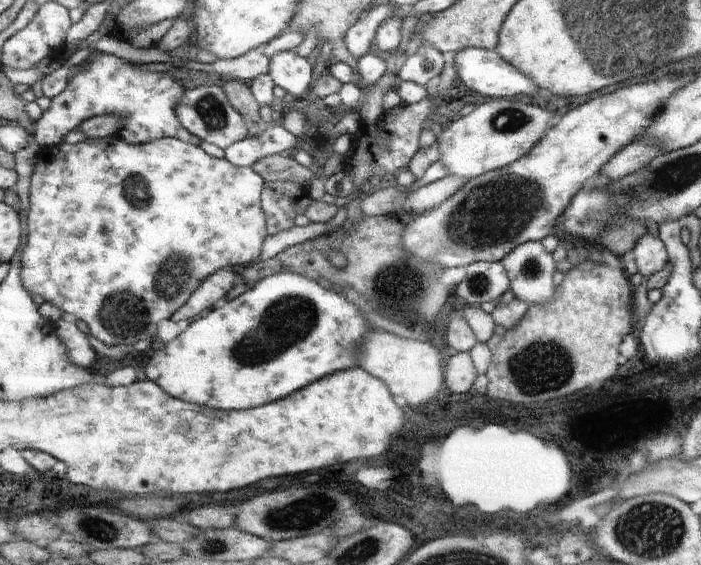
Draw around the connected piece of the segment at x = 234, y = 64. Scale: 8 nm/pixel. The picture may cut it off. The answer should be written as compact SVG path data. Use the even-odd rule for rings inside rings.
M262 46L246 52L238 59L218 59L211 65L223 79L238 79L246 84L269 72L269 58L263 53Z

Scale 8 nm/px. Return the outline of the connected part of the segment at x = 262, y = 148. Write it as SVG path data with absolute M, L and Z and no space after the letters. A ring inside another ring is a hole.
M283 126L269 127L255 137L247 136L225 150L225 159L238 167L251 167L254 161L266 155L279 155L300 146L301 139Z

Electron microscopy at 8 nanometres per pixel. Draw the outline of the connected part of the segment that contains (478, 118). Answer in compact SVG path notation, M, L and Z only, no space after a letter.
M491 100L477 106L467 116L448 123L440 135L438 162L450 171L448 176L471 179L488 171L508 167L509 164L528 155L556 121L556 114L539 105L524 104L518 100Z

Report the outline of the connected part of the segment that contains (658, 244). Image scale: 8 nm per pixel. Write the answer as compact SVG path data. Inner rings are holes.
M647 232L633 248L634 262L638 272L644 277L652 276L658 269L669 262L665 244L659 236Z

